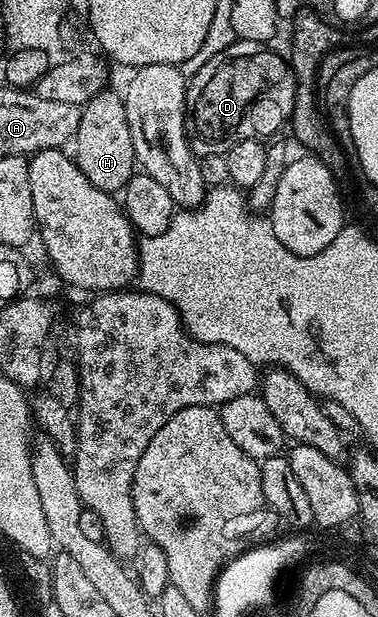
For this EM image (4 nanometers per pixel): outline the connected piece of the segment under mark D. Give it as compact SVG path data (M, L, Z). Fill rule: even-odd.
M238 40L226 48L226 52L218 52L207 64L198 68L195 76L187 79L186 100L184 105L184 121L188 127L188 143L192 151L200 158L211 154L227 154L238 140L271 139L280 129L285 129L291 119L296 95L296 77L292 74L289 59L272 51L271 45L262 42L246 42Z

